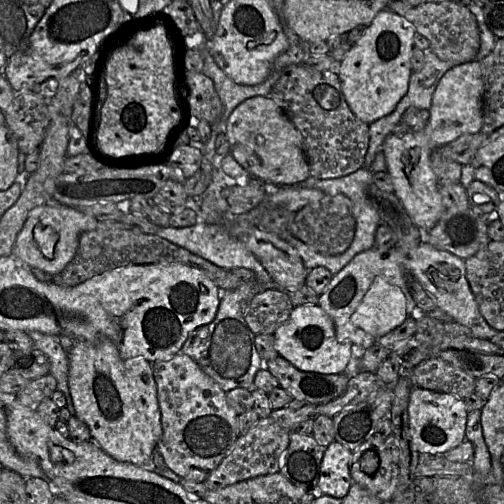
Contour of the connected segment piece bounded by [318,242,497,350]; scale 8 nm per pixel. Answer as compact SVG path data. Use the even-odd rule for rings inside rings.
M421 242L421 244L412 252L403 252L401 249L395 248L395 247L389 249L388 251L380 251L376 248L371 248L369 250L363 251L357 254L338 274L333 276L325 292L319 295L318 306L320 306L332 318L334 325L335 325L335 335L336 335L337 341L339 343L351 343L366 350L370 348L371 346L373 346L374 344L376 344L377 339L379 337L384 336L385 334L389 333L396 327L400 326L407 319L407 317L412 316L412 314L415 311L416 304L408 288L408 283L407 283L408 275L416 279L421 284L425 292L434 300L438 309L440 309L441 311L449 315L458 324L468 328L469 333L472 337L475 337L478 339L490 340L496 334L497 331L494 330L492 327L490 327L490 325L485 321L485 319L483 318L483 316L481 315L478 309L475 297L472 293L472 290L470 288L470 285L469 285L469 282L466 276L465 260L452 254L449 251L438 250L428 243Z

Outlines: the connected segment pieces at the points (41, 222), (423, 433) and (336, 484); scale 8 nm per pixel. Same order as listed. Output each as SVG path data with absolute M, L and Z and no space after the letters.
M46 203L31 210L19 232L12 258L26 267L38 268L50 275L61 272L73 259L83 232L94 230L99 221L79 209L60 203Z
M415 387L408 404L409 430L415 449L421 455L443 456L465 438L467 410L463 399L448 393Z
M337 441L326 448L318 480L318 488L322 494L334 498L346 496L353 483L350 475L352 454L353 451Z

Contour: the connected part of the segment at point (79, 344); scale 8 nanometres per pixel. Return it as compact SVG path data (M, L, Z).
M104 338L94 343L75 340L67 355L68 386L76 417L88 426L92 441L116 461L136 466L151 461L162 436L152 363L144 358L121 358L116 345Z

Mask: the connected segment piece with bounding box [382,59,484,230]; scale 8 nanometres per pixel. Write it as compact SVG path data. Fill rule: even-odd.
M474 59L456 65L444 74L433 94L429 109L430 120L423 131L405 135L391 133L384 141L382 152L386 158L387 172L394 184L394 193L421 230L432 229L446 210L439 192L439 184L431 167L432 151L460 136L481 132L484 81L480 61Z

